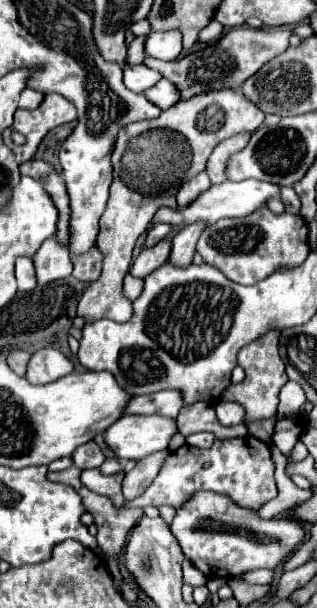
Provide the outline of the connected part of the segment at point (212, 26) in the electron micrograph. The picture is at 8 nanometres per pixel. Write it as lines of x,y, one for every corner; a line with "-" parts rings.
211,21
198,35
198,41
201,43
213,43
223,35
223,27
217,21

